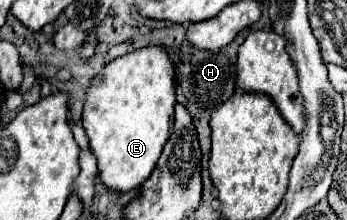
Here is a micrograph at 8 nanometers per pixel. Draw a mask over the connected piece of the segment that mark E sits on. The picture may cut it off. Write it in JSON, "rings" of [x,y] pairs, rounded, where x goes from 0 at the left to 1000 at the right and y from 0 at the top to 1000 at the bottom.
{"rings":[[[467,209],[403,218],[334,264],[294,309],[294,345],[277,345],[259,373],[236,509],[236,573],[254,618],[259,682],[282,727],[282,809],[311,864],[392,864],[438,791],[467,673],[490,627],[490,591],[501,564],[501,473],[501,291]]]}

